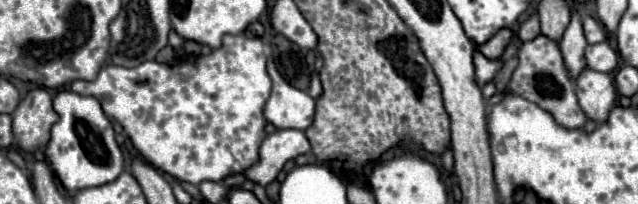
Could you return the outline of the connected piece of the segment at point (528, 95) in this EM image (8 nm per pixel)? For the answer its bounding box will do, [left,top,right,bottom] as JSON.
[508,34,586,128]

